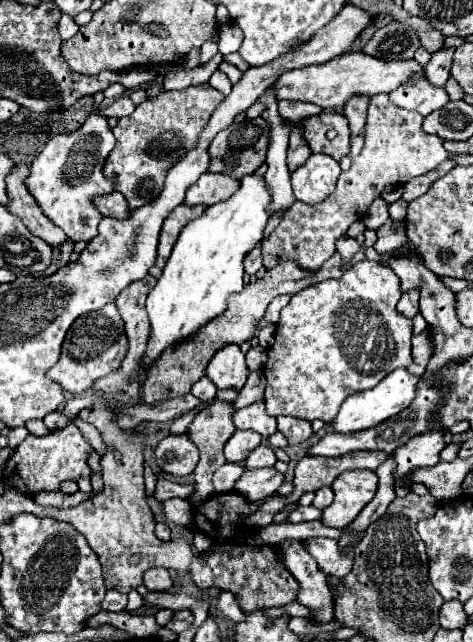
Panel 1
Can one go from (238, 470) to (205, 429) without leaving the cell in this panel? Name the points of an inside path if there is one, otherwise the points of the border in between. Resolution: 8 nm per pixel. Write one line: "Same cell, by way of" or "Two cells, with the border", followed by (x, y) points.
Two cells, with the border (216, 493), (214, 485), (212, 483), (212, 478), (215, 472), (220, 467), (225, 465), (226, 461)

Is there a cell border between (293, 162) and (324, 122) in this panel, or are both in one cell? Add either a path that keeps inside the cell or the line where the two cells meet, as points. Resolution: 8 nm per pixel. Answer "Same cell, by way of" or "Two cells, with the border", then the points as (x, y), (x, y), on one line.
Two cells, with the border (302, 122), (304, 127), (304, 136), (307, 140), (307, 143), (309, 144), (309, 147), (311, 148), (312, 153)

